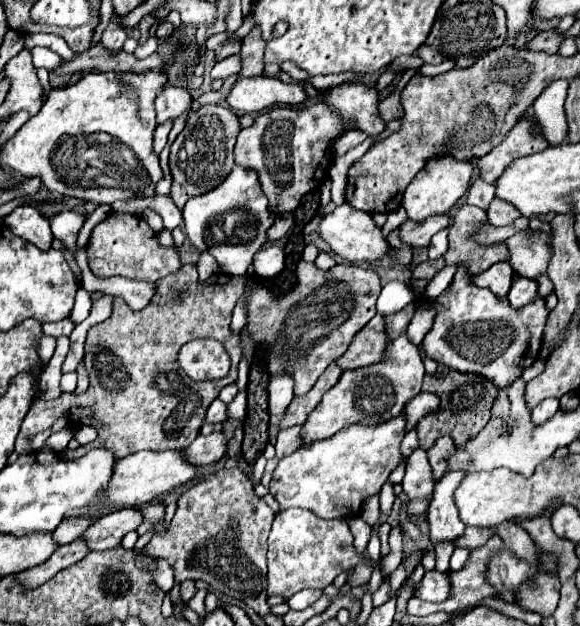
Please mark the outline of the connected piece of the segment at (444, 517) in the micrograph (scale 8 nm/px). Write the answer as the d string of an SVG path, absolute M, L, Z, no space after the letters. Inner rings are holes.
M449 472L435 484L433 492L433 502L427 512L427 522L429 530L433 530L433 542L455 542L457 538L463 536L465 524L459 520L459 512L453 502L453 492L463 480L463 472Z

